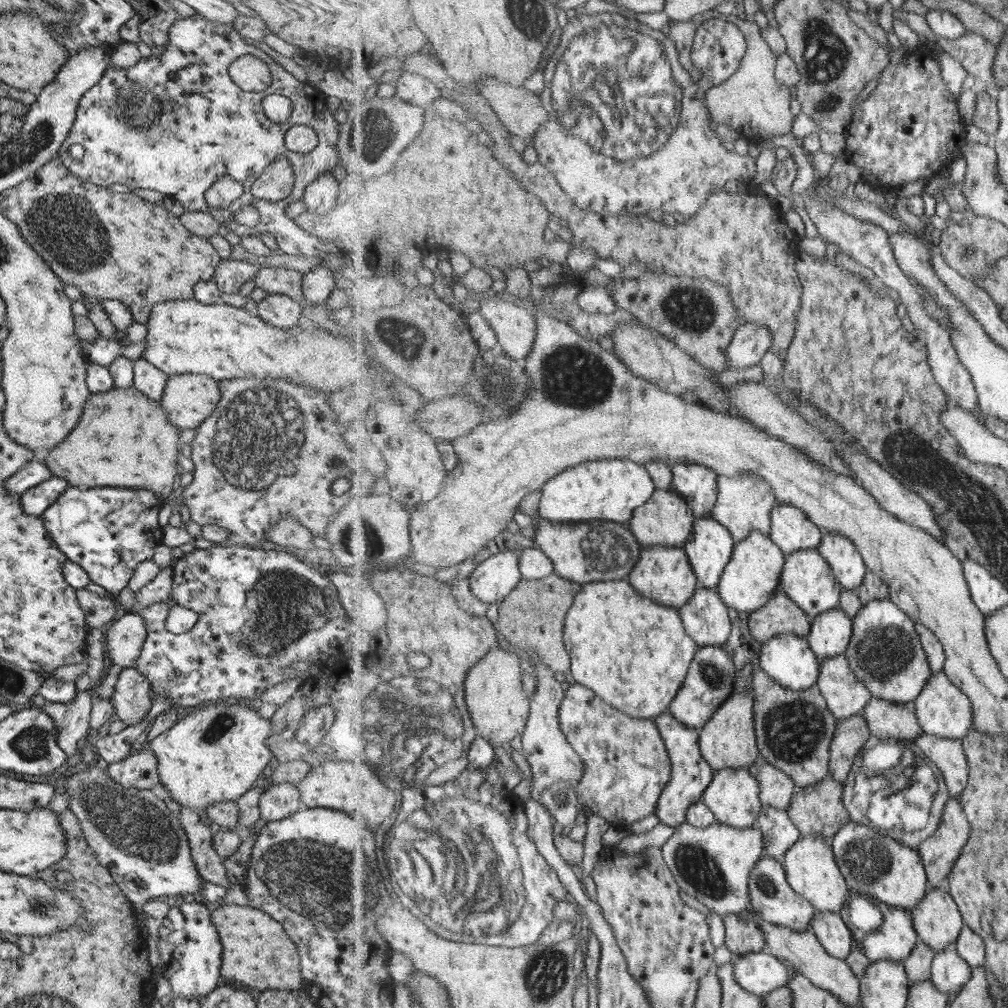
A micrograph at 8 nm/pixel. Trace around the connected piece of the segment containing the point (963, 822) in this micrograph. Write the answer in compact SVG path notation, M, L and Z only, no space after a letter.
M951 797L946 804L944 815L942 816L942 821L937 832L917 848L928 873L928 886L930 889L946 885L953 867L957 859L960 858L971 834L972 824L968 819L968 813L964 811L964 805L960 802L960 799Z

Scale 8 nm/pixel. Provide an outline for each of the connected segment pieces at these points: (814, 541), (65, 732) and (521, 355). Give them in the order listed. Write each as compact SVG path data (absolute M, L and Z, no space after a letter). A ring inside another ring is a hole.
M781 502L772 510L770 536L787 557L803 549L818 549L824 535L801 508Z
M89 691L79 692L69 704L46 702L41 710L49 715L56 726L56 743L66 756L72 756L81 748L81 742L87 732L91 713Z
M485 298L480 313L496 332L498 344L505 354L522 361L532 352L537 336L537 321L533 311L517 304Z

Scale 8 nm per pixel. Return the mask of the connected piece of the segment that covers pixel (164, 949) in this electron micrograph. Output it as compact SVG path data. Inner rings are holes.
M181 903L168 907L165 918L157 928L158 955L162 972L171 993L186 999L201 998L217 987L222 946L209 918L209 910L201 903Z

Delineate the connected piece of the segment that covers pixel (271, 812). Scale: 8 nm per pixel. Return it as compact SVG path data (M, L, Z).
M282 783L271 785L259 797L258 811L266 822L281 820L291 816L301 806L295 785Z

